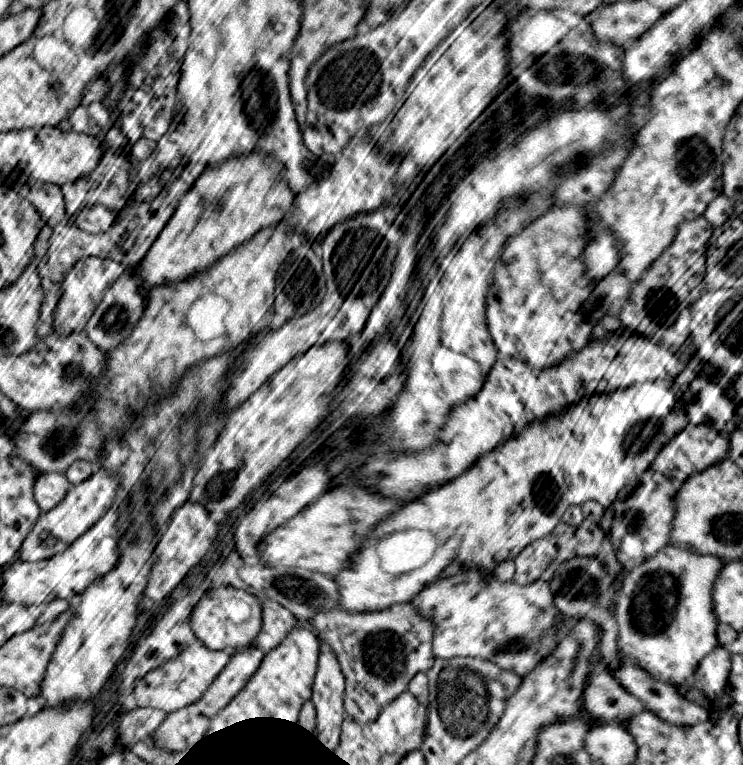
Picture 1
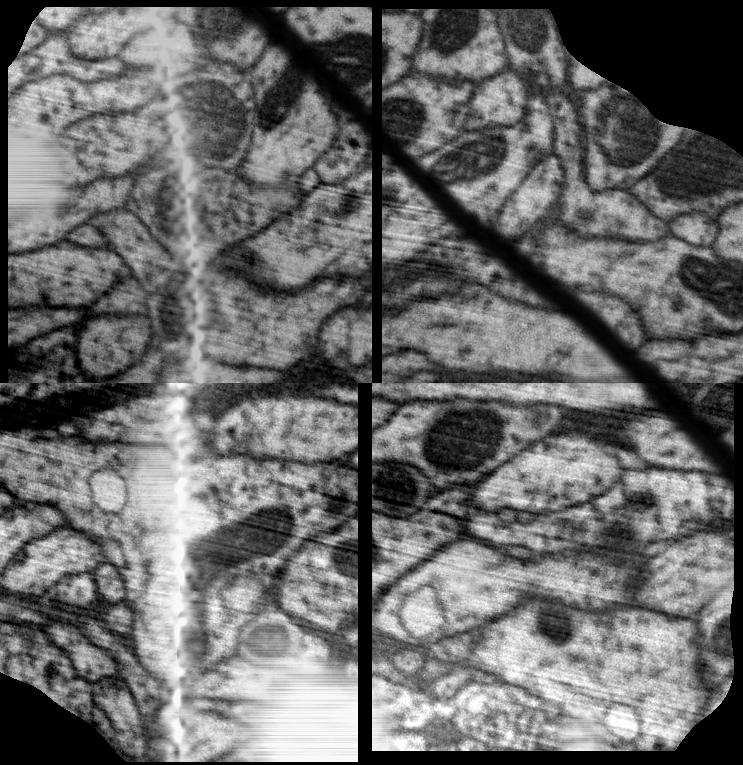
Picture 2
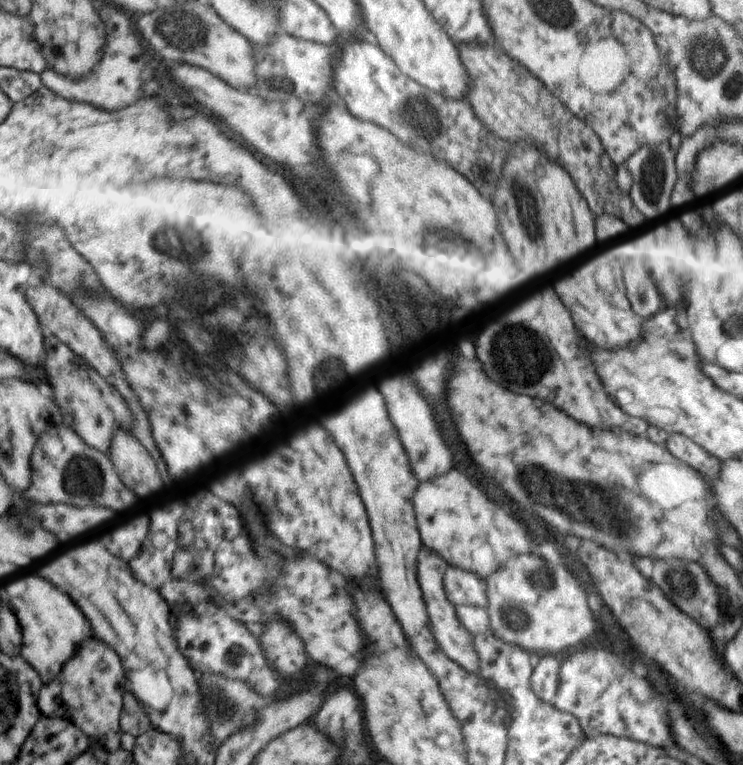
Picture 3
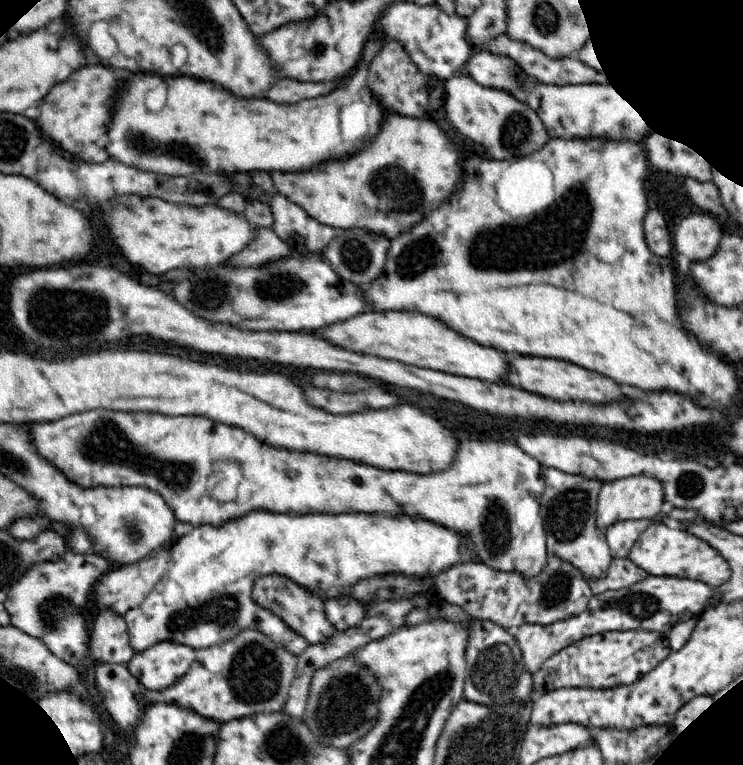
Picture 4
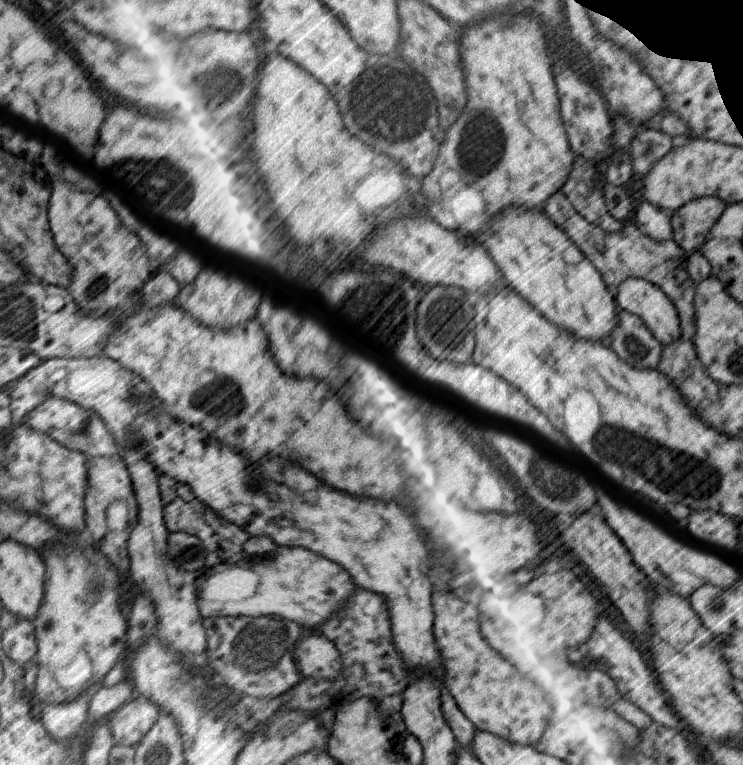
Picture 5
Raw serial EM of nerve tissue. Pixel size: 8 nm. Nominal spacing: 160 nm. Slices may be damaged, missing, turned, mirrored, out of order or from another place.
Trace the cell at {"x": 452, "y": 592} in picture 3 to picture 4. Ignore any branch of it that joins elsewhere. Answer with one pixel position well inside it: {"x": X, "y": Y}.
{"x": 621, "y": 537}

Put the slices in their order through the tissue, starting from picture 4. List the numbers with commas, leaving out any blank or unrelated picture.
4, 2, 1, 5, 3

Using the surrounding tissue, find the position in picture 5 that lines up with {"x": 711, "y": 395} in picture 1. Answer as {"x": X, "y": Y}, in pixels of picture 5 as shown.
{"x": 40, "y": 373}

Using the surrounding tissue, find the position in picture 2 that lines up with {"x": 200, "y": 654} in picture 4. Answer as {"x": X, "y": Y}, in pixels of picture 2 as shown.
{"x": 466, "y": 119}

